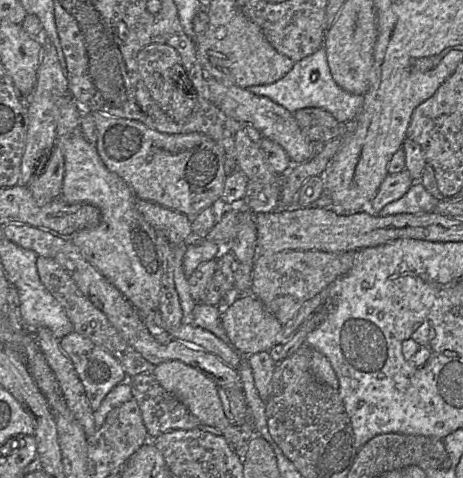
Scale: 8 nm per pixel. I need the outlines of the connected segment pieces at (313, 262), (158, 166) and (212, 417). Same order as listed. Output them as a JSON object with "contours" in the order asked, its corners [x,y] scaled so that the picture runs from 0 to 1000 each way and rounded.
{"contours":[[[[613,523],[553,538],[540,613],[562,628],[605,678],[629,672],[652,638],[756,565],[767,525],[711,529],[687,523]]],[[[192,236],[210,276],[212,324],[231,354],[266,374],[300,418],[419,454],[475,416],[488,370],[488,320],[451,285],[428,276],[356,280],[292,251]]],[[[369,753],[333,766],[328,780],[343,803],[387,835],[436,887],[471,895],[477,902],[495,891],[497,883],[484,866],[473,833],[471,808],[428,772],[391,755]]]]}

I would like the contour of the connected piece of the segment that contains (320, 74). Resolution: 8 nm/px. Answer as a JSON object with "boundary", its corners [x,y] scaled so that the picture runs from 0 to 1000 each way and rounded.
{"boundary":[[[691,98],[676,113],[641,128],[607,165],[575,178],[549,178],[533,188],[551,199],[570,201],[635,236],[663,224],[695,226],[713,234],[737,262],[758,259],[784,226],[786,203],[754,195],[719,167],[706,132],[704,107]]]}

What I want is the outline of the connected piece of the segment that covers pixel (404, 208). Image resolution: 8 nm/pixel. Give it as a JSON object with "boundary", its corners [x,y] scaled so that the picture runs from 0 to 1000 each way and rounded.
{"boundary":[[[894,379],[873,410],[829,431],[816,450],[922,448],[937,441],[946,423],[907,379]]]}

